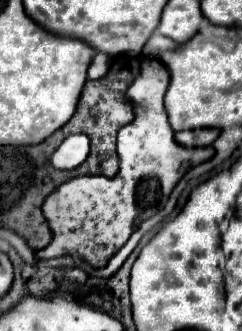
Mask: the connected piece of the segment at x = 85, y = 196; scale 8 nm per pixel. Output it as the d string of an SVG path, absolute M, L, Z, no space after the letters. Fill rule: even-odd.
M150 58L142 60L140 66L140 74L136 76L136 80L130 84L130 88L126 90L126 98L134 108L134 120L130 124L126 124L124 128L120 128L118 132L118 156L120 156L120 170L114 178L100 178L100 176L78 176L72 178L64 184L60 184L42 204L42 212L46 216L46 220L50 222L52 228L52 242L38 252L38 258L56 258L68 252L78 252L88 264L92 266L104 266L108 262L108 258L112 254L116 254L116 250L122 248L122 244L128 240L128 236L132 234L132 230L148 216L152 216L158 206L164 200L164 192L172 192L172 188L176 186L176 182L196 164L206 162L214 156L214 148L212 146L204 146L204 148L184 148L174 140L174 130L168 124L168 116L164 110L164 94L168 88L168 70L162 62L154 62Z

